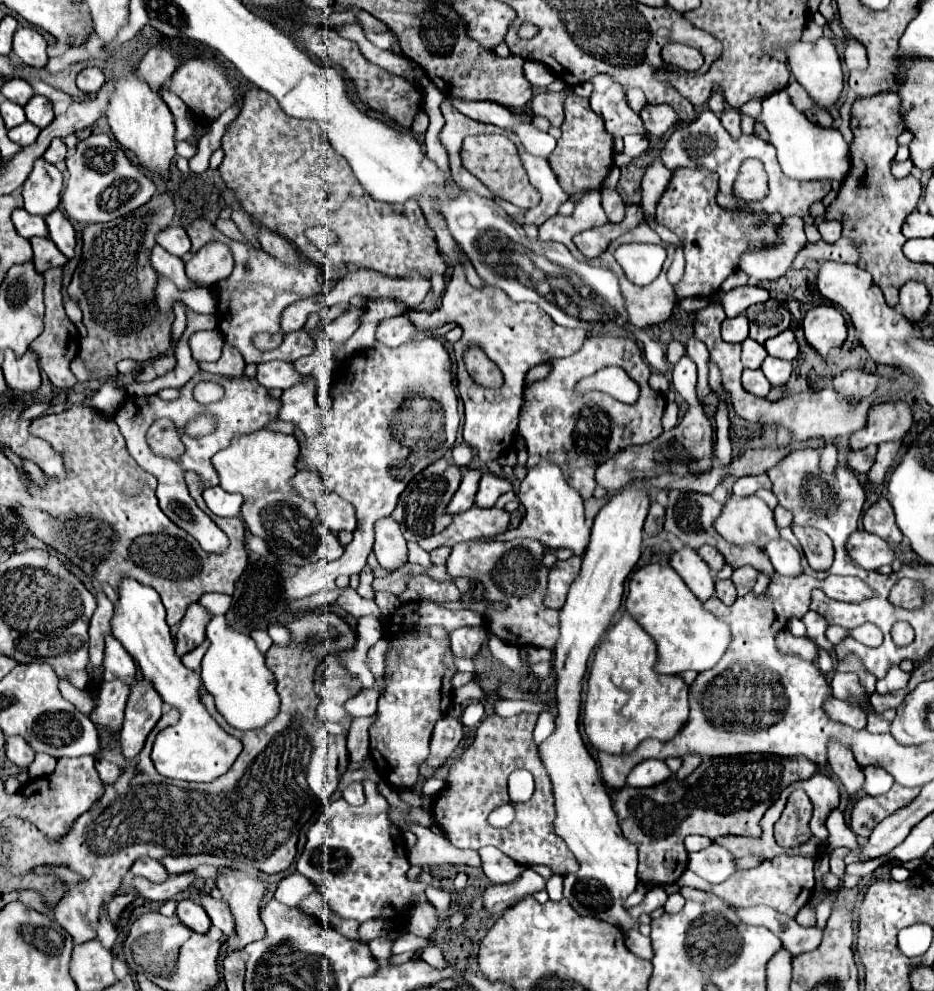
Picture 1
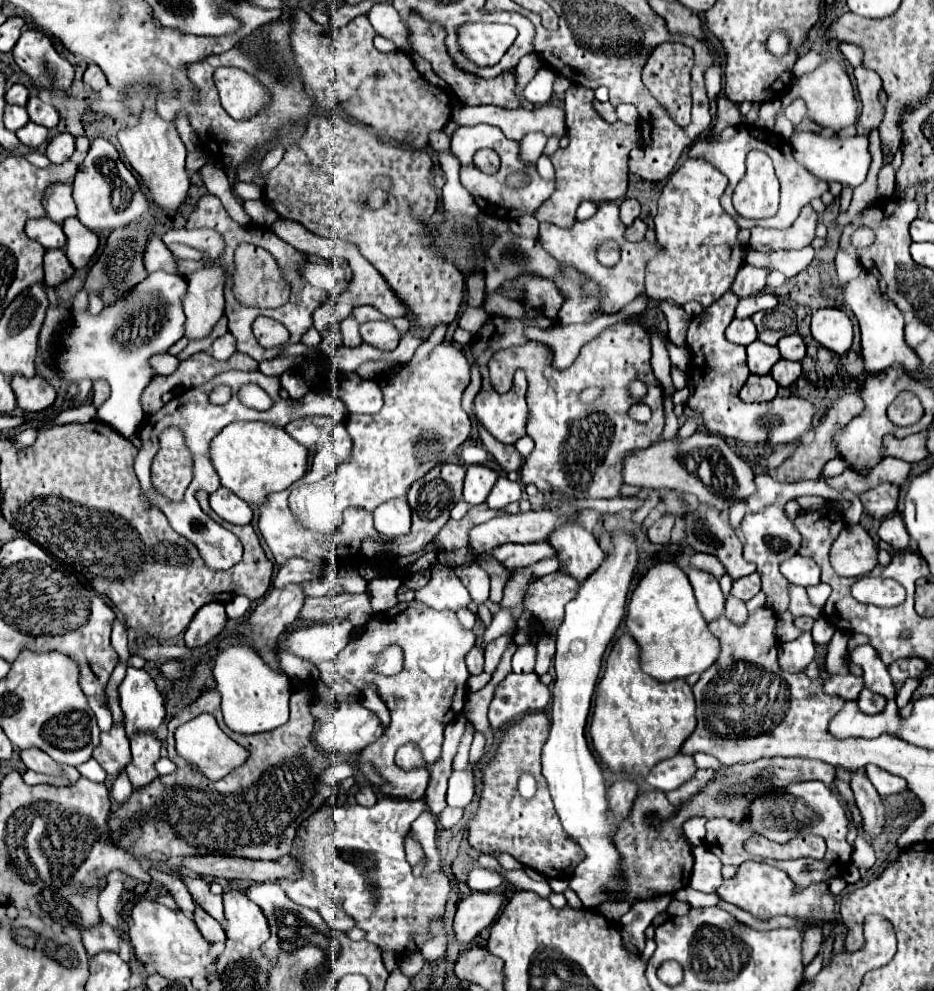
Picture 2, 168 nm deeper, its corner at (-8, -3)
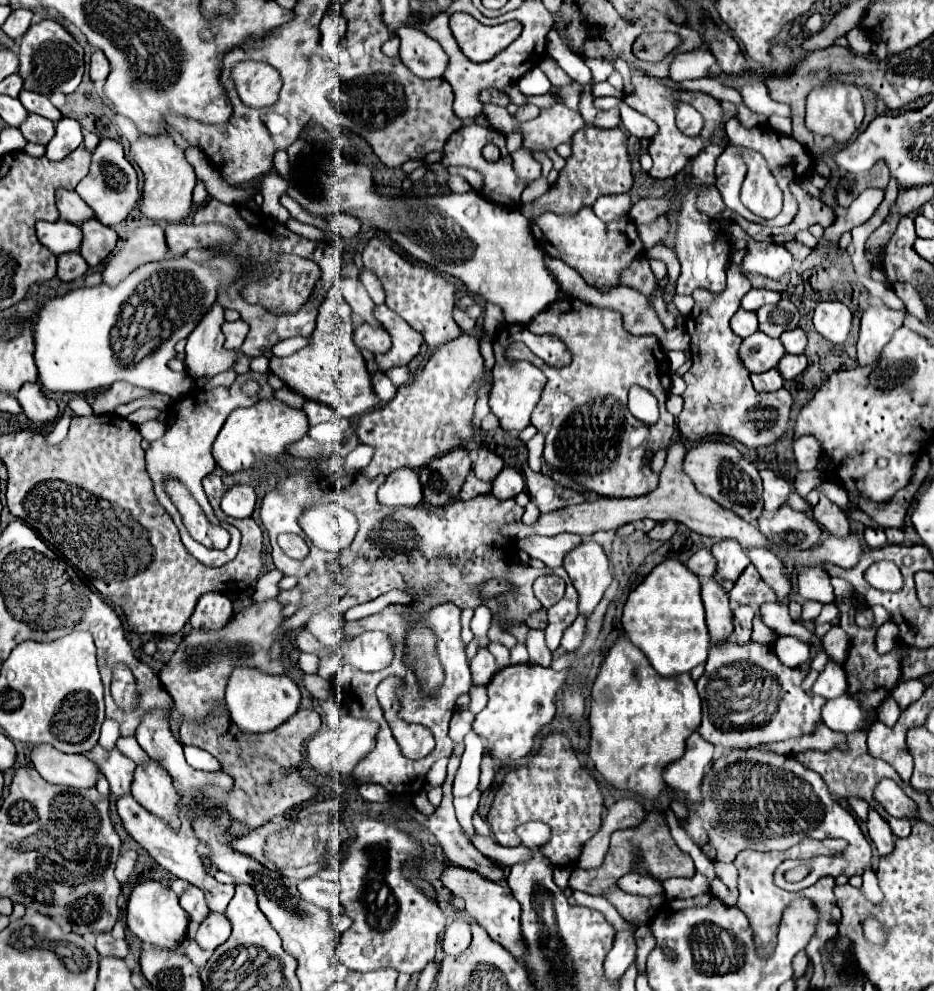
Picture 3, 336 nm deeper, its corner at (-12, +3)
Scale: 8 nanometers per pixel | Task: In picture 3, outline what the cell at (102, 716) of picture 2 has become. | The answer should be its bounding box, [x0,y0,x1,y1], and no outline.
[99,718,121,748]

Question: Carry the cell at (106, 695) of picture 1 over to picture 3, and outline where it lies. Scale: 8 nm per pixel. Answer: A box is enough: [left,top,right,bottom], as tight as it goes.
[85,744,135,798]

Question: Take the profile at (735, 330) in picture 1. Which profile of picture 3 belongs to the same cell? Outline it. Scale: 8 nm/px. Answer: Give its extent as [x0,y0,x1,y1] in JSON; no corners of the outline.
[731,308,759,338]

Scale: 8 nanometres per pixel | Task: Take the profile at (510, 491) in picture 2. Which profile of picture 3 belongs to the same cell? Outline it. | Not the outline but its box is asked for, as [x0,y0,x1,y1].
[491,466,525,500]

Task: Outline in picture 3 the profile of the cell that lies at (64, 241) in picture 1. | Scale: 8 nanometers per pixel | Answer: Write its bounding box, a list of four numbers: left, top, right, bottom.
[79,218,117,266]

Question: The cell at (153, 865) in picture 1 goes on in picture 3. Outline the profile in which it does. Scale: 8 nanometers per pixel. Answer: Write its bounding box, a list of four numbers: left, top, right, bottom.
[181,884,209,924]

